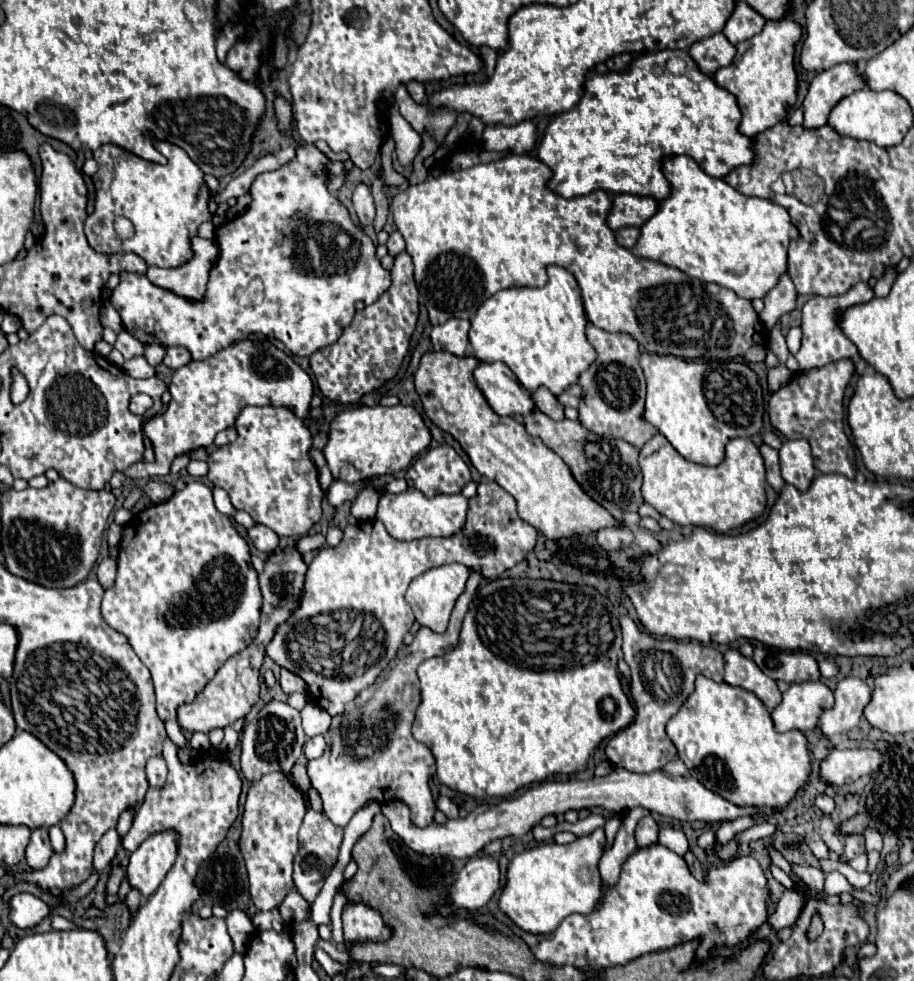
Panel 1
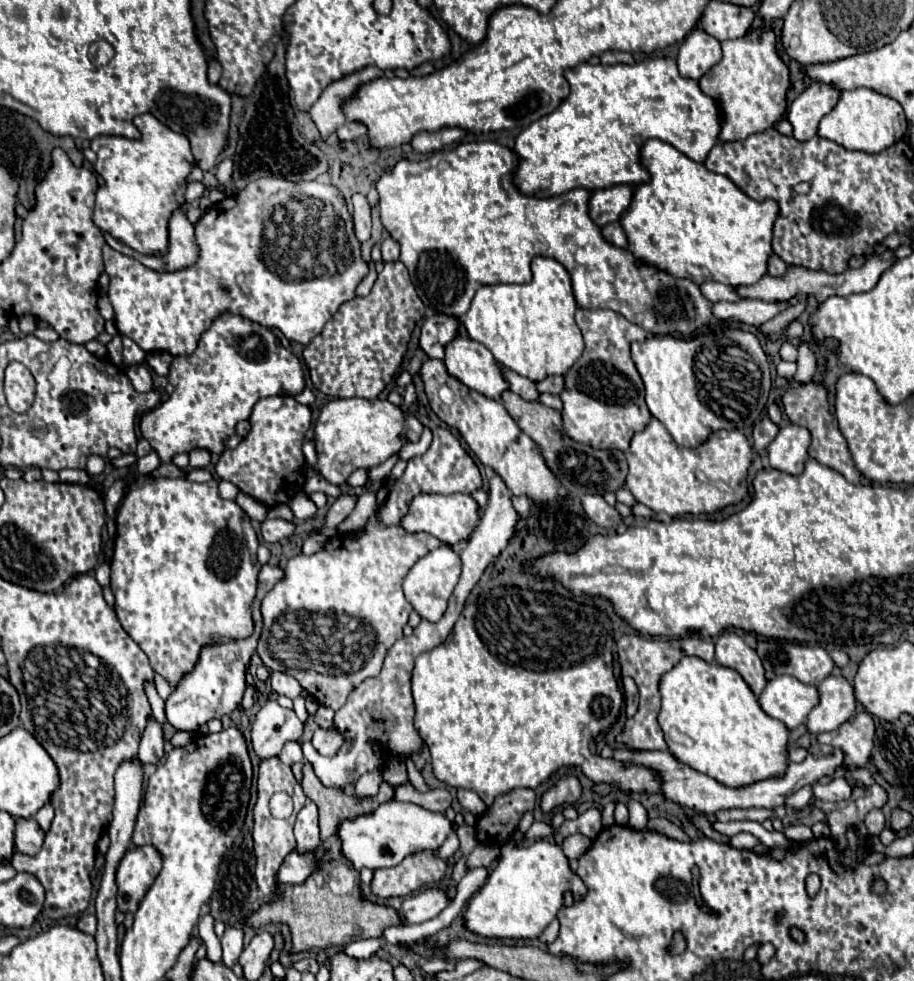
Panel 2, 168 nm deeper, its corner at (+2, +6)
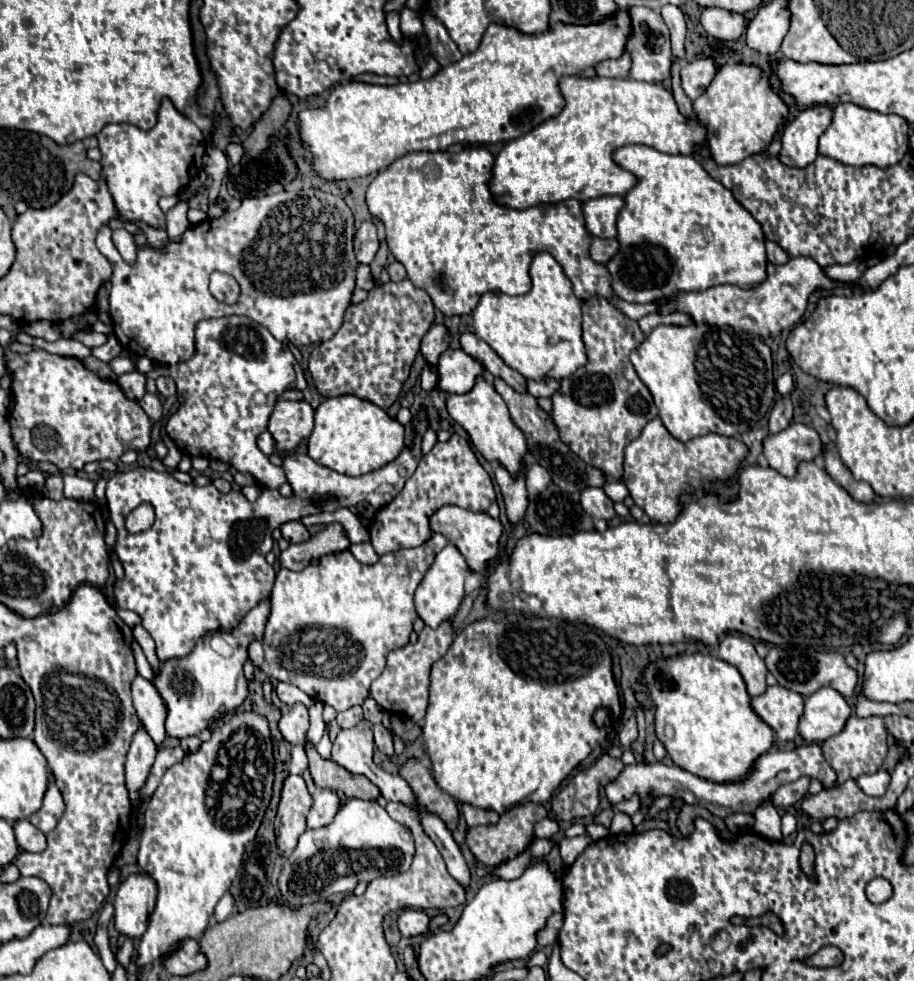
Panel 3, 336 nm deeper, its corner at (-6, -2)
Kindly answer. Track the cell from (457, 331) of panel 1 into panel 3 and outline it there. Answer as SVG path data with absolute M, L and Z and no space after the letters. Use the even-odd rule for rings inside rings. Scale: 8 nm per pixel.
M432 324L430 330L422 338L420 352L424 354L424 358L426 358L428 364L436 366L440 354L450 348L450 342L452 342L452 336L450 336L448 328L444 324Z

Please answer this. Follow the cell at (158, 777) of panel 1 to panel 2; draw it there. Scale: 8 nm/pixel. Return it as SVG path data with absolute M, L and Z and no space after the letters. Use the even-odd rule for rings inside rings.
M148 716L146 728L142 732L138 758L144 764L158 764L164 756L164 738L162 738L162 726L156 722L154 716Z

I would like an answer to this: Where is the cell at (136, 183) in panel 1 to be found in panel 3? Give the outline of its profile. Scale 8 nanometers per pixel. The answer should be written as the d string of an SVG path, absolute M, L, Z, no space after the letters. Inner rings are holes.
M168 98L160 104L154 128L140 130L132 124L108 124L98 134L98 148L102 152L104 178L118 216L126 222L146 222L160 230L166 228L166 216L160 210L158 200L162 196L178 194L188 180L202 170L202 156L206 152L202 130L182 116Z

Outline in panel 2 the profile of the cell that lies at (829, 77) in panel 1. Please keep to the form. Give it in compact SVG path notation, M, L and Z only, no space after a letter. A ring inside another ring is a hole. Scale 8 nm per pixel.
M814 82L810 88L806 88L790 104L788 114L786 114L788 122L794 128L792 136L798 142L810 140L816 134L822 116L826 116L838 102L838 96L840 96L840 92L828 84Z

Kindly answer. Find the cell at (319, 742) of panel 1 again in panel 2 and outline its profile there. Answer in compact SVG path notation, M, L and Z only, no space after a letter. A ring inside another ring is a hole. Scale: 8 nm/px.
M318 728L312 738L312 744L322 756L336 756L340 746L344 744L344 736L332 728Z

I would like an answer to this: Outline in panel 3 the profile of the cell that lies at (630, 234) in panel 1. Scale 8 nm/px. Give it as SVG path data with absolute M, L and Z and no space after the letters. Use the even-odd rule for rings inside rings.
M594 238L590 246L590 254L596 262L610 262L610 258L618 252L618 240L616 238Z

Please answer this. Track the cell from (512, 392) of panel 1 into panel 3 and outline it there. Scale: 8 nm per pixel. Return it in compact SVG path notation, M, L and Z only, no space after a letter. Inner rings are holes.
M446 350L438 362L438 388L452 394L466 394L484 374L482 362L458 350Z

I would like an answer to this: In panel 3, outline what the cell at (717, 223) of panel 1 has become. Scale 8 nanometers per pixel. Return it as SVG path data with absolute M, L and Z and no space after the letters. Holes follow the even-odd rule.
M642 144L618 148L614 160L638 178L638 184L624 196L626 204L618 214L620 252L608 262L608 270L614 278L612 288L618 298L646 304L662 296L676 296L678 292L702 292L718 284L742 284L742 288L754 288L754 284L766 280L768 260L762 224L734 200L734 194L728 188L710 178L698 160L682 154L664 154Z

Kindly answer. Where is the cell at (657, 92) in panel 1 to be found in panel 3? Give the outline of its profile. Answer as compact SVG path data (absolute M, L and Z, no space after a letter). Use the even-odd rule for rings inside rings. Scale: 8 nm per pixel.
M564 76L560 90L566 100L564 110L526 136L508 142L496 156L490 190L498 204L524 210L570 198L586 202L606 194L624 196L638 178L614 164L612 154L618 148L646 144L668 154L694 154L706 146L706 126L696 116L686 118L662 84Z

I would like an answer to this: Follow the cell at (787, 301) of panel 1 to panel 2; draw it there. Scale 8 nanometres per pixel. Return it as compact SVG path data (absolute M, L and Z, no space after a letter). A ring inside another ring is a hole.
M774 252L768 258L768 274L770 276L782 276L782 272L786 272L786 264L782 262L782 258L778 258Z

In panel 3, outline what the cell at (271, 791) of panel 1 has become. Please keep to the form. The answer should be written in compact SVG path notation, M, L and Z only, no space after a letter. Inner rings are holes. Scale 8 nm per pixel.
M288 774L282 792L280 792L280 804L274 820L276 828L276 844L282 856L290 856L294 852L294 844L298 844L298 836L306 830L306 814L312 806L312 796L306 790L306 784L302 776Z

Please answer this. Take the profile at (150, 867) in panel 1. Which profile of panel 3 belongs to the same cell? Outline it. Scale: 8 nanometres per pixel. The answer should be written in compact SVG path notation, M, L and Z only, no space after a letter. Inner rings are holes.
M146 872L130 874L118 888L114 900L114 922L118 932L140 940L146 932L148 918L154 910L158 896L158 884L146 876Z

